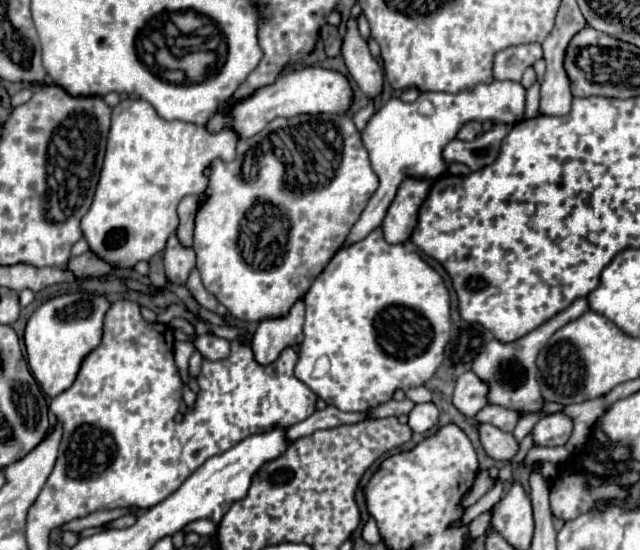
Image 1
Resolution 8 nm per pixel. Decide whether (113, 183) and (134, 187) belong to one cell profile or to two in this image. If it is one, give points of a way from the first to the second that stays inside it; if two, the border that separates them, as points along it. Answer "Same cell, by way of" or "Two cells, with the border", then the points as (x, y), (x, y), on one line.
Same cell, by way of (121, 189)

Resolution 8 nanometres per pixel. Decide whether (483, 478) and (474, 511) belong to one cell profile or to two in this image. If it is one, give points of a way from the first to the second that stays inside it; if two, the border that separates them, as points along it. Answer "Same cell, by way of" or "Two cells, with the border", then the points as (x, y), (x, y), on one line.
Two cells, with the border (467, 508), (474, 505), (480, 498), (486, 495), (486, 493), (488, 493), (495, 485), (496, 479)

